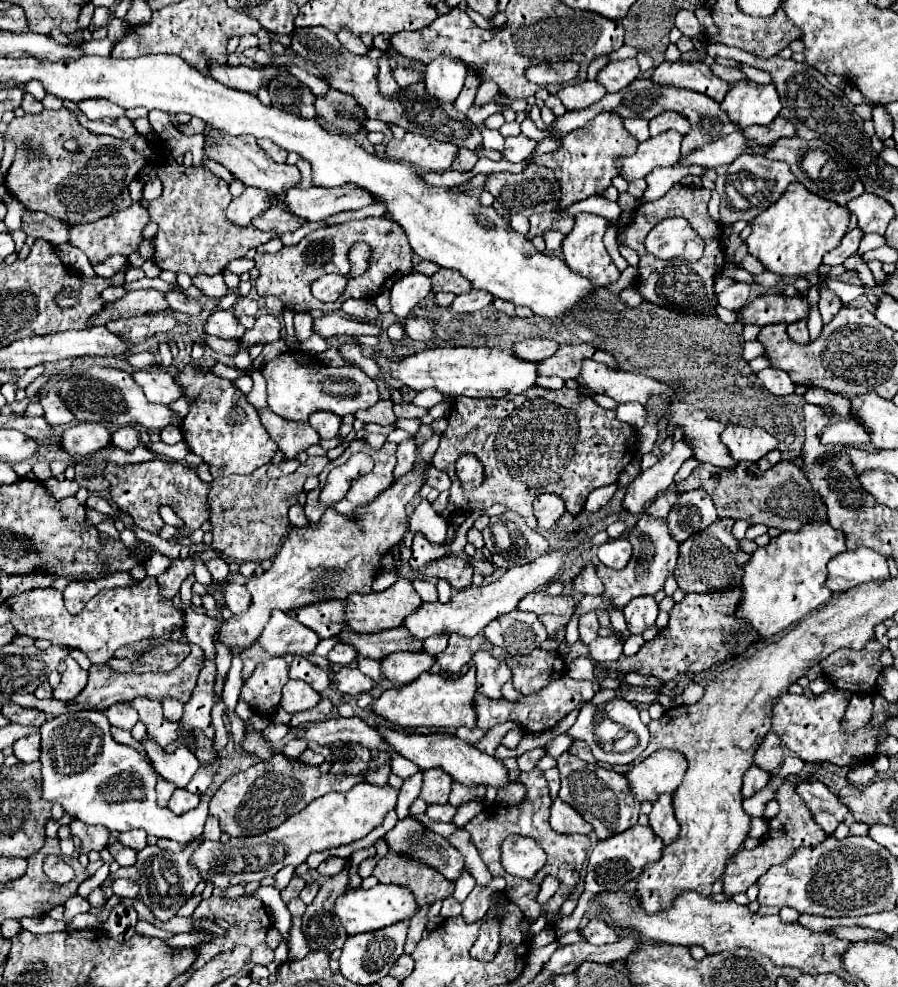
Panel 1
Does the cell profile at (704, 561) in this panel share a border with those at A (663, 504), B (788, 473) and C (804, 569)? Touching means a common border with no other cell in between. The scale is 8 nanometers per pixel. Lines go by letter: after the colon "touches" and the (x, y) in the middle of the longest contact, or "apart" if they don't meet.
A: apart
B: touches (728, 517)
C: touches (743, 569)

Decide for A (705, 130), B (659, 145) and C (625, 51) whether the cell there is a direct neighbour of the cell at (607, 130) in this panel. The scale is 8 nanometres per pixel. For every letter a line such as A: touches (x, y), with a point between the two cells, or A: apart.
A: touches (591, 119)
B: touches (625, 155)
C: apart

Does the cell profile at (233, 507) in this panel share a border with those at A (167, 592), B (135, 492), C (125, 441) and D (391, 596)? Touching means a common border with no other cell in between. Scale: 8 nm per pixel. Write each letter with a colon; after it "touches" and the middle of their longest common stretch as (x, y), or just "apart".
A: touches (219, 551)
B: touches (208, 503)
C: apart
D: apart

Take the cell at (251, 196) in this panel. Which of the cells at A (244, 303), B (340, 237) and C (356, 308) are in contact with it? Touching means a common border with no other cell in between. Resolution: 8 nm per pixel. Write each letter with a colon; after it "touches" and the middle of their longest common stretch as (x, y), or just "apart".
A: apart
B: apart
C: apart

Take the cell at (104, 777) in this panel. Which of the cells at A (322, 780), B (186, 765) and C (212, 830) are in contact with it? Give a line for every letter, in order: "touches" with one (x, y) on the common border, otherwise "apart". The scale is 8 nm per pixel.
A: touches (208, 806)
B: touches (151, 762)
C: touches (203, 826)

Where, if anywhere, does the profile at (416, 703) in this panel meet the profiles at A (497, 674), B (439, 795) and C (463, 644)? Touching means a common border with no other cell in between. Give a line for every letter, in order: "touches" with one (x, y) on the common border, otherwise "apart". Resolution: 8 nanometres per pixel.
A: touches (476, 675)
B: apart
C: touches (462, 670)

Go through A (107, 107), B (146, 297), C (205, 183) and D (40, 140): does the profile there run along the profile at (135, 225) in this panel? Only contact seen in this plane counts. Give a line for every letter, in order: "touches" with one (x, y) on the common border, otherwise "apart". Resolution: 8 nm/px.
A: apart
B: apart
C: touches (149, 214)
D: touches (103, 217)

